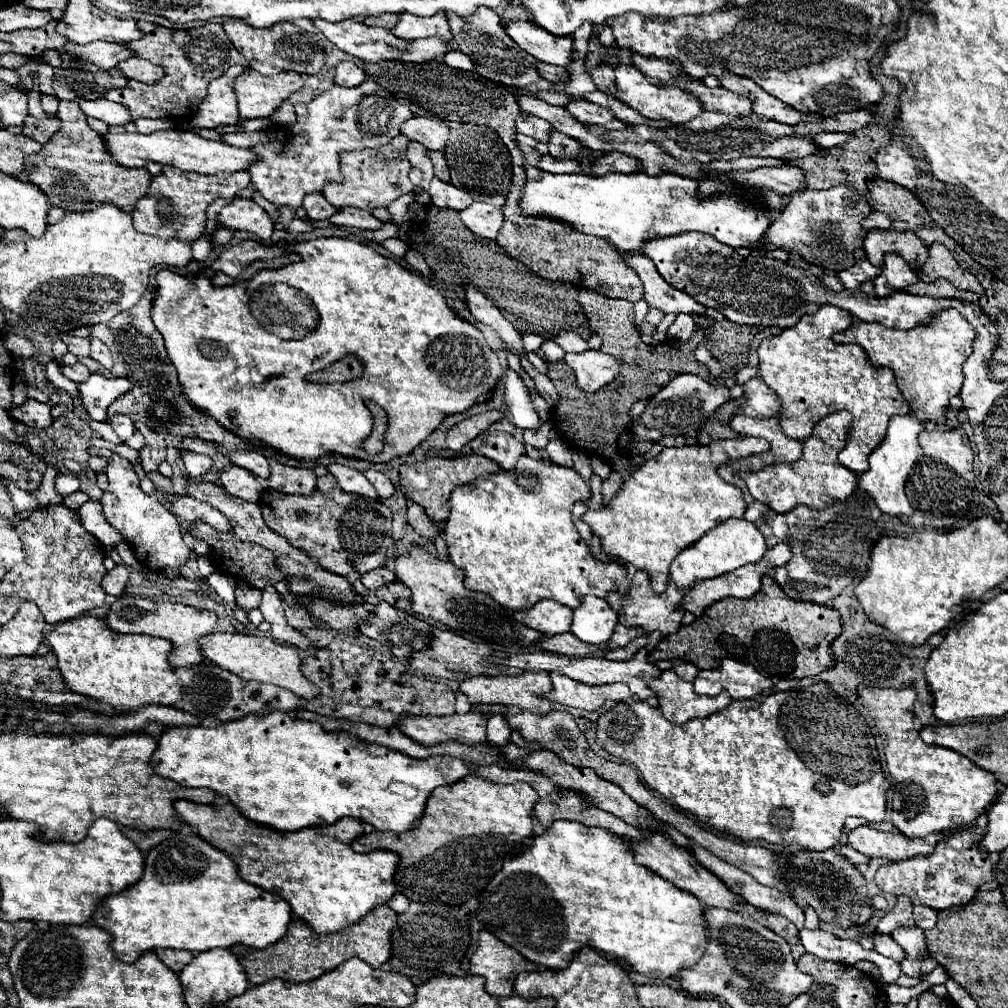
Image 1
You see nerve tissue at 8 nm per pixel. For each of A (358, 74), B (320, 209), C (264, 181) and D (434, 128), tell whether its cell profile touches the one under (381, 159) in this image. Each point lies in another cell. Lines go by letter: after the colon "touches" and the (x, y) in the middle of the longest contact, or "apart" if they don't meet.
A: apart
B: touches (329, 201)
C: touches (353, 150)
D: touches (405, 135)

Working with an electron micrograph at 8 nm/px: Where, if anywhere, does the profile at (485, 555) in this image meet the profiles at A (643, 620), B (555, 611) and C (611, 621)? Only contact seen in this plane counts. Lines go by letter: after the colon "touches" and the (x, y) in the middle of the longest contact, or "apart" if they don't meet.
A: touches (616, 595)
B: touches (545, 599)
C: touches (586, 597)

